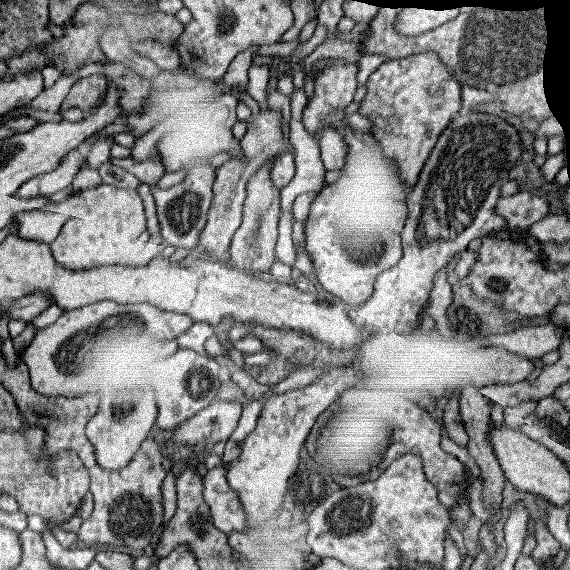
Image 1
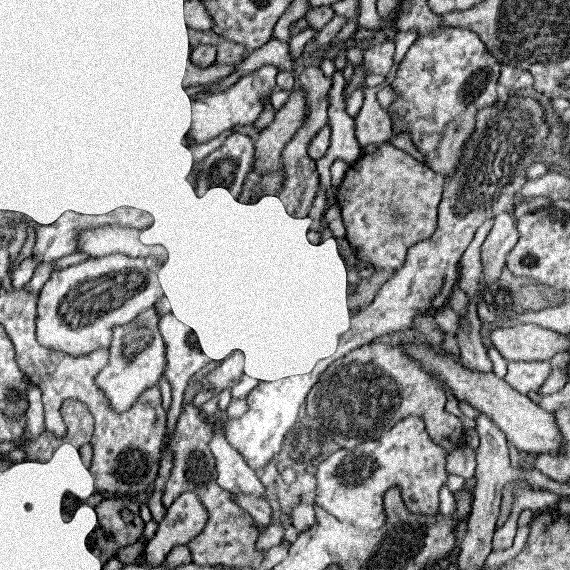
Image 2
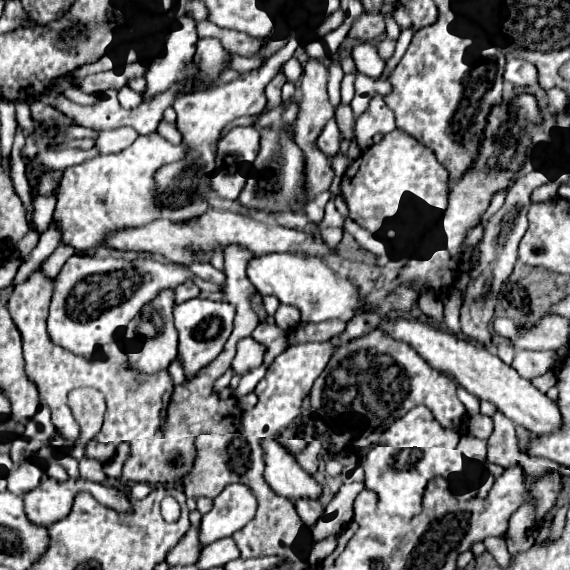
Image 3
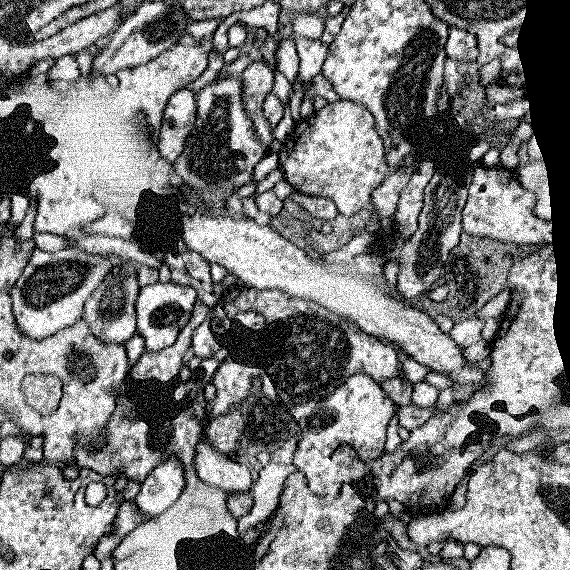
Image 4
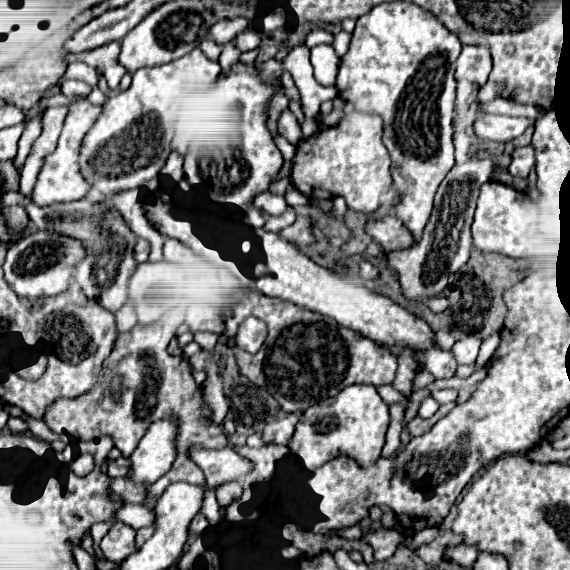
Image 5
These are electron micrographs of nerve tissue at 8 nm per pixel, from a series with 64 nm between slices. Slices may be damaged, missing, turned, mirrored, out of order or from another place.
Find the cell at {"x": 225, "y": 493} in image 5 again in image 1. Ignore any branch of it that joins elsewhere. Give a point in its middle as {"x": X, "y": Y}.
{"x": 242, "y": 542}

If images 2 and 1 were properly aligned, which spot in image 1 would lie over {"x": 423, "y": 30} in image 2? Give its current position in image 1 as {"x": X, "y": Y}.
{"x": 383, "y": 58}

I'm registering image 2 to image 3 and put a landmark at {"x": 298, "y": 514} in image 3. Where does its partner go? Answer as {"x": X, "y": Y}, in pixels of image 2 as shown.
{"x": 254, "y": 521}

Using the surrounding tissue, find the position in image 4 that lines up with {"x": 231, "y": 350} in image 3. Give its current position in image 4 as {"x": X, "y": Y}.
{"x": 188, "y": 338}

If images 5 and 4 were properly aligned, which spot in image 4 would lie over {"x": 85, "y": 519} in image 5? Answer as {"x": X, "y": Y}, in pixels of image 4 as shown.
{"x": 104, "y": 543}

